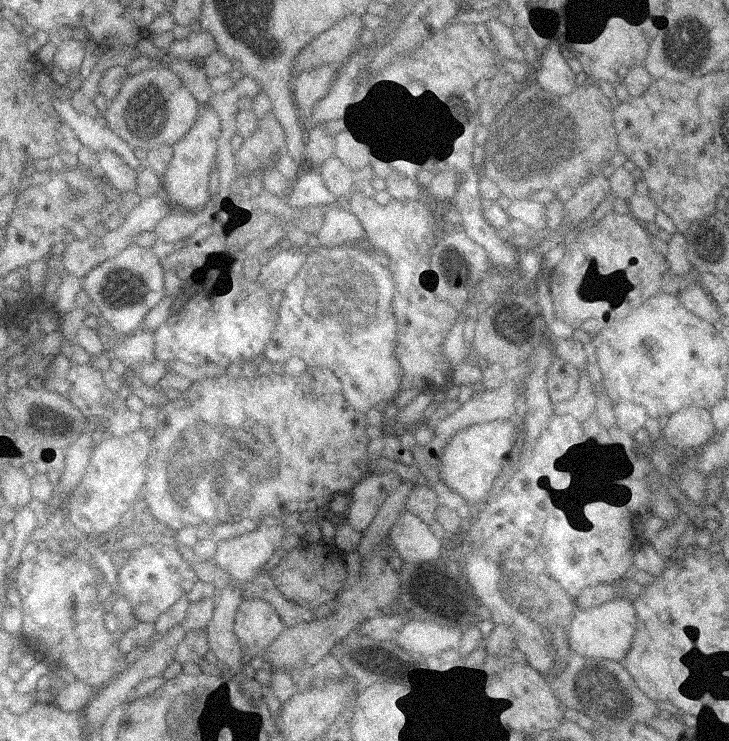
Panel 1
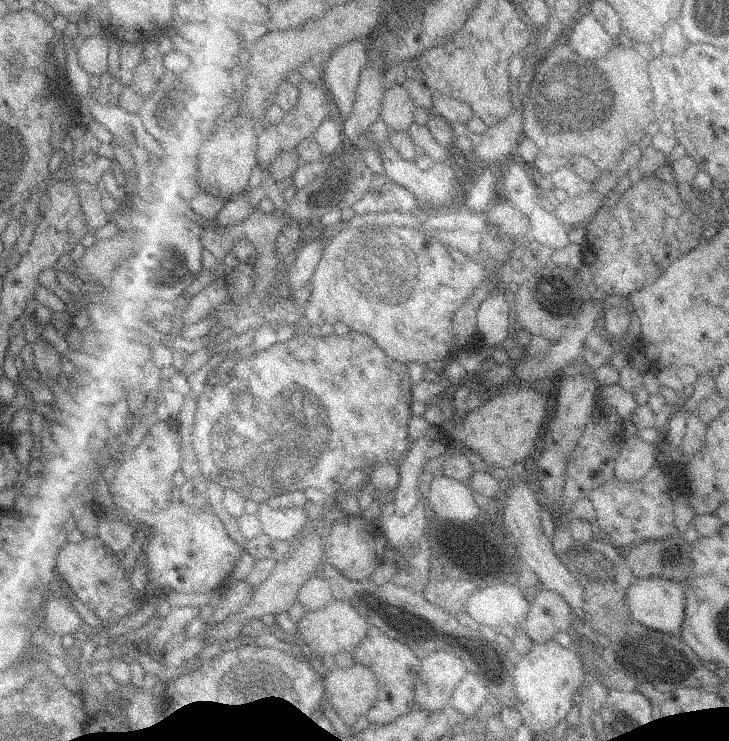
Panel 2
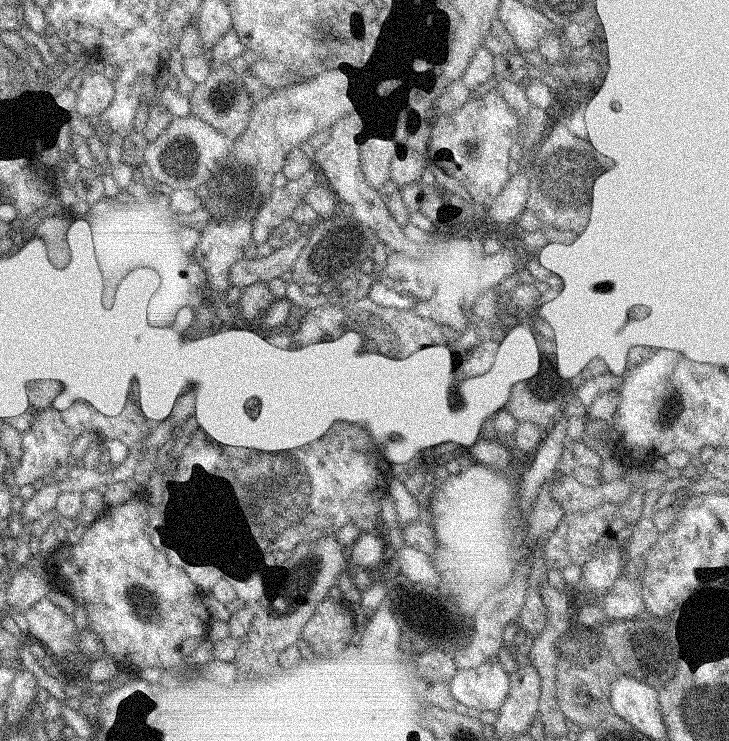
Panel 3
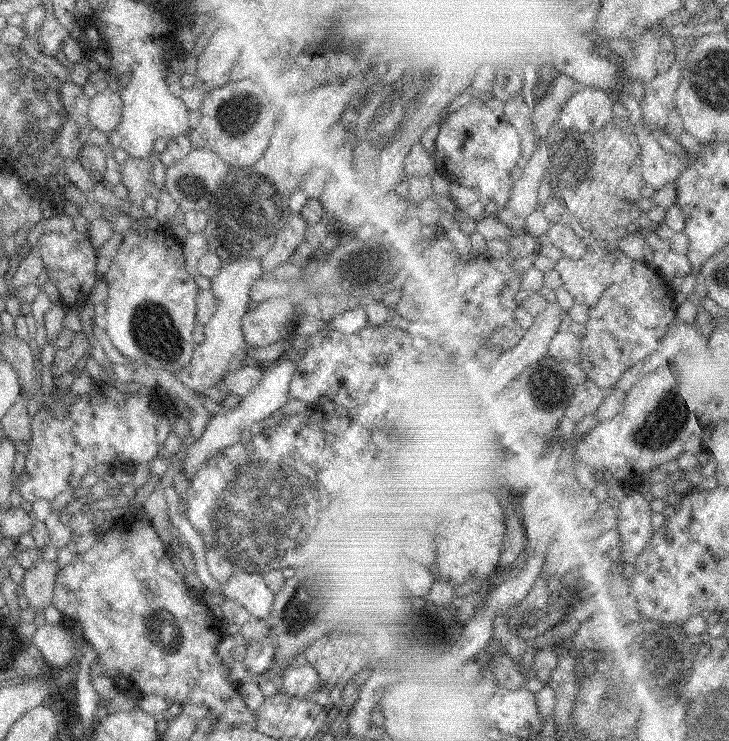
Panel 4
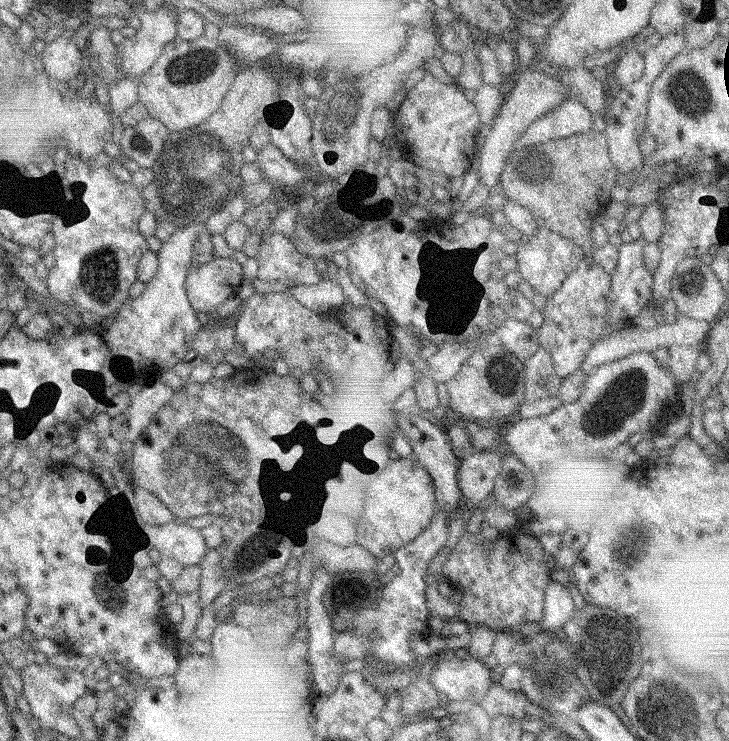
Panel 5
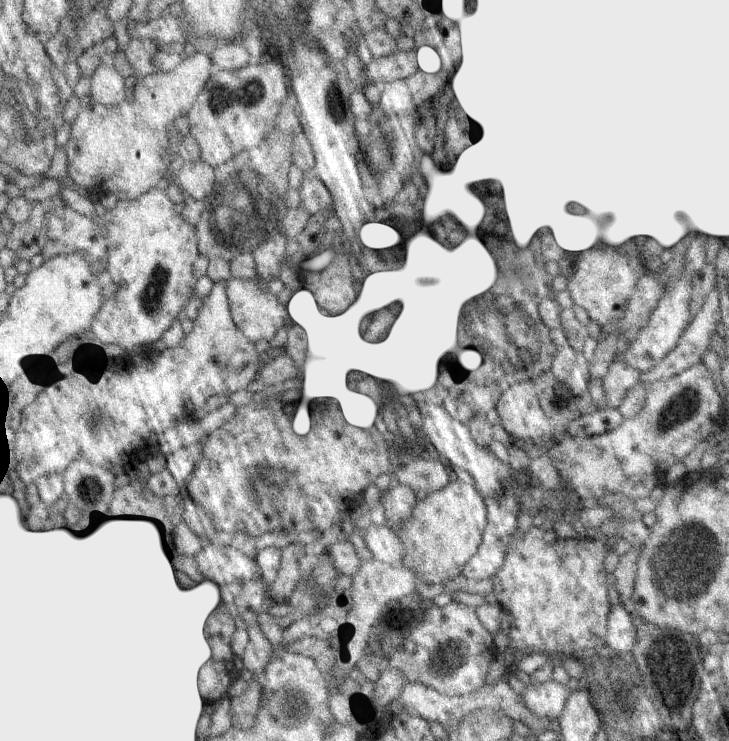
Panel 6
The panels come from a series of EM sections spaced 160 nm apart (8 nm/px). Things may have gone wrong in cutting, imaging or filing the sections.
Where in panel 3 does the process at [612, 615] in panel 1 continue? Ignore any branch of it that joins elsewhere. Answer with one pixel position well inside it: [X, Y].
[635, 703]

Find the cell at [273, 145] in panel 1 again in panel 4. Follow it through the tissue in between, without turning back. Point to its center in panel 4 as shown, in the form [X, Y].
[286, 241]

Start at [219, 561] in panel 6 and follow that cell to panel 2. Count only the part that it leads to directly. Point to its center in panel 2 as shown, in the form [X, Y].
[282, 525]

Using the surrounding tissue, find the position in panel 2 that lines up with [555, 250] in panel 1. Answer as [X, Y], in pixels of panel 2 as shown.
[592, 212]

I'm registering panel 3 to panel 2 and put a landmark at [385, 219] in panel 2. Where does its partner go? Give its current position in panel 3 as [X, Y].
[374, 288]

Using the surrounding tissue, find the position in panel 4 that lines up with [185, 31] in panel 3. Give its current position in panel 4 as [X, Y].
[196, 50]

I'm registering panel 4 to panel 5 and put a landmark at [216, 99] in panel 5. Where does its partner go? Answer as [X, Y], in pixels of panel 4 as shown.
[269, 143]

